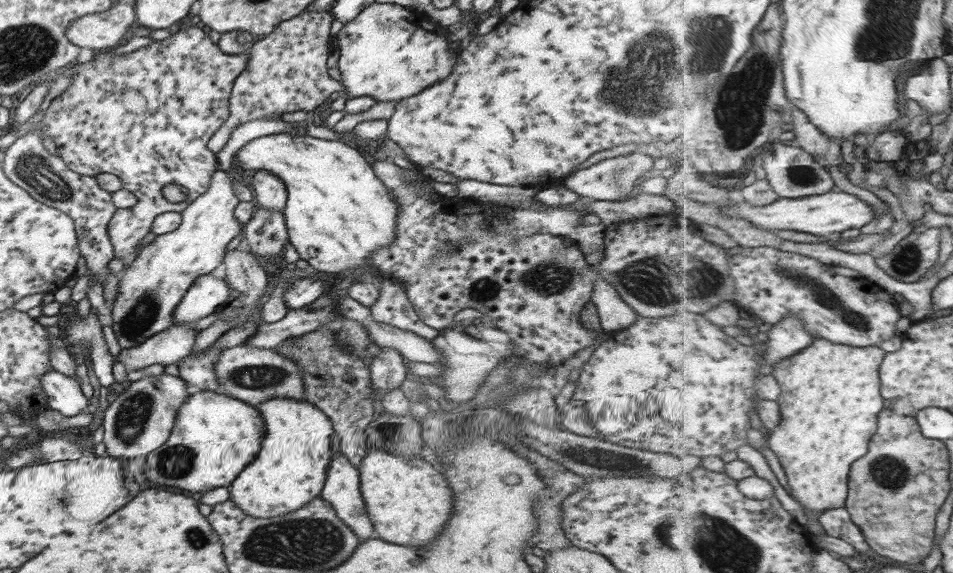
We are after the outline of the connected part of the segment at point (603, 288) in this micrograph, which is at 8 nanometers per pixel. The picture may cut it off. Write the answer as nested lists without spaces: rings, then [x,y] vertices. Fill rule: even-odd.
[[[601,281],[594,284],[590,301],[596,306],[600,327],[607,334],[637,320],[638,316],[617,296],[612,287]]]

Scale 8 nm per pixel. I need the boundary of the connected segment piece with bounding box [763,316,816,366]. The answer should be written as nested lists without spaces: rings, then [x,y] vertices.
[[[787,316],[787,319],[773,326],[768,332],[768,345],[771,350],[763,354],[765,362],[774,366],[781,359],[797,355],[803,349],[809,348],[815,339],[803,324],[803,320],[797,320],[797,316]]]

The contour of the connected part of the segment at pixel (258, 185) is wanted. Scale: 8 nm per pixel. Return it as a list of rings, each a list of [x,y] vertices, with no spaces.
[[[255,171],[251,176],[251,188],[257,207],[272,211],[282,211],[286,203],[286,190],[283,181],[269,171]]]

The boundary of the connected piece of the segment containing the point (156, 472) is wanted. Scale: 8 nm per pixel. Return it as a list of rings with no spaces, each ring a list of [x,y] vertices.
[[[216,391],[190,394],[175,413],[167,440],[146,456],[142,473],[151,482],[192,493],[228,487],[239,470],[254,459],[264,432],[264,422],[255,406]]]

